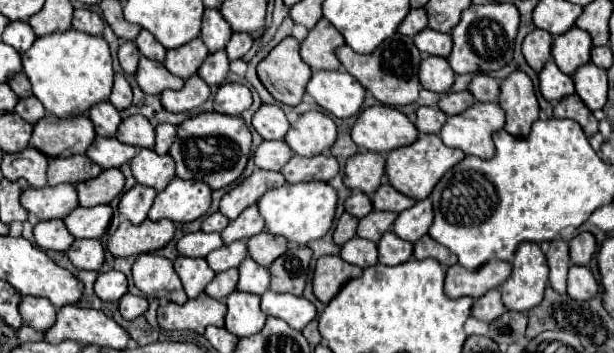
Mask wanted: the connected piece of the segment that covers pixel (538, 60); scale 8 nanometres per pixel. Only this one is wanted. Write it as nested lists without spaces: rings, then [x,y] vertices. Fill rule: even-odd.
[[[533,29],[525,41],[523,41],[523,55],[525,61],[539,73],[545,63],[551,59],[551,45],[553,45],[553,35],[543,31],[543,29]]]

